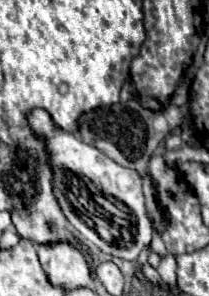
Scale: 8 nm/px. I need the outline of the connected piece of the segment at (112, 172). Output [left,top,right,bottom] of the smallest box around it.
[29,110,153,260]

